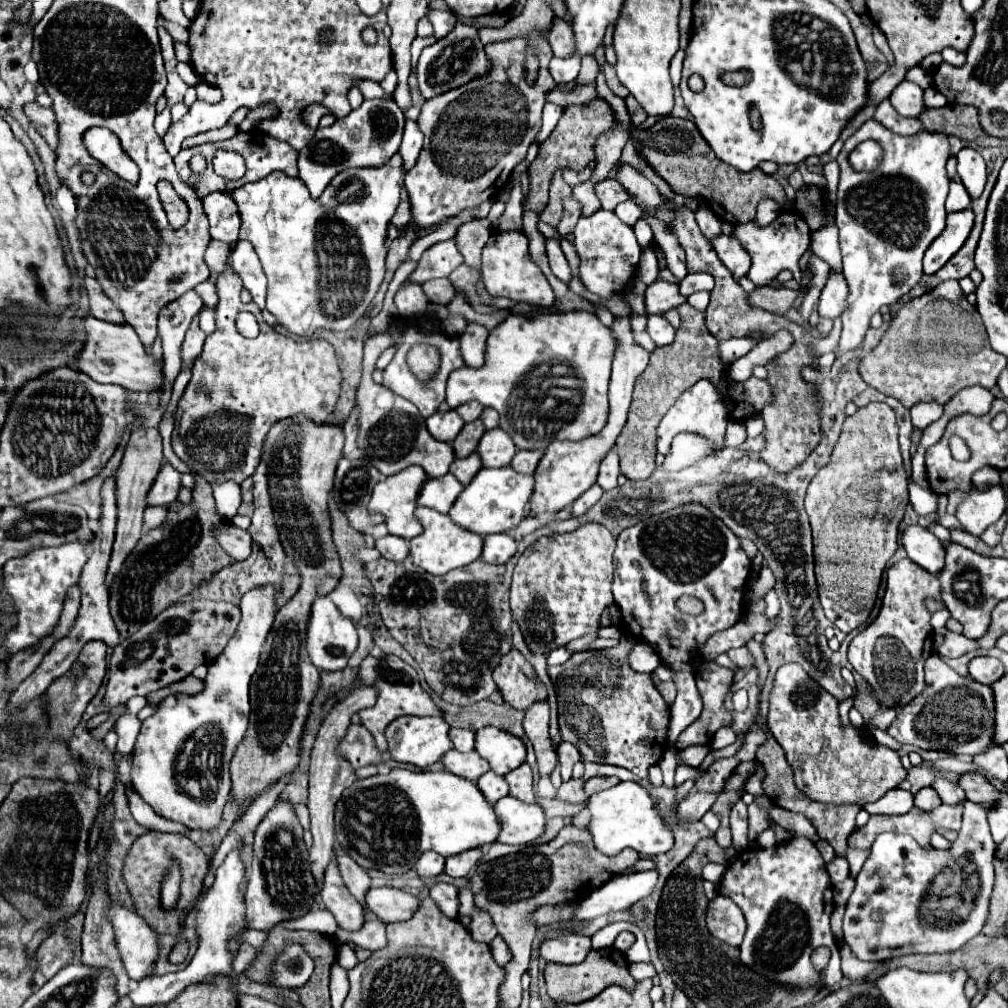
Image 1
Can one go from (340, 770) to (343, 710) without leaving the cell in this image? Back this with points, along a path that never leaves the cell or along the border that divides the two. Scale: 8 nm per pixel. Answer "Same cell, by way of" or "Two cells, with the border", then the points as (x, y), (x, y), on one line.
Same cell, by way of (333, 759)

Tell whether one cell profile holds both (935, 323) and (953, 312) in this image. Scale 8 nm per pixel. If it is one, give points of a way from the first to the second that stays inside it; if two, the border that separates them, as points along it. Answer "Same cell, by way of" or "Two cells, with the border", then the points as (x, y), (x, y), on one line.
Same cell, by way of (946, 318)

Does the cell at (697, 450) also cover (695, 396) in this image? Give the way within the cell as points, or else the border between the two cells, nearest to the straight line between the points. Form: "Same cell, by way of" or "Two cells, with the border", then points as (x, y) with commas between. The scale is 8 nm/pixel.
Two cells, with the border (662, 458), (668, 456), (673, 440), (680, 433), (693, 433), (708, 440), (710, 445), (712, 445), (710, 455)

